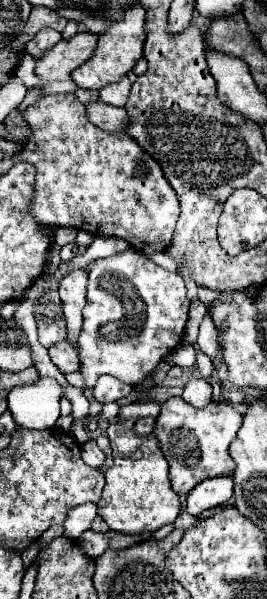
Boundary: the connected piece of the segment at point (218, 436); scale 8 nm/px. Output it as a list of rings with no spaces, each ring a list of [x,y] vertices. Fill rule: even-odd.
[[[171,396],[161,404],[161,414],[153,434],[159,440],[161,452],[169,462],[171,486],[179,496],[187,496],[201,480],[213,476],[225,476],[233,472],[233,460],[229,456],[229,444],[237,438],[243,424],[241,412],[229,402],[209,402],[205,408],[195,408],[181,396]]]

